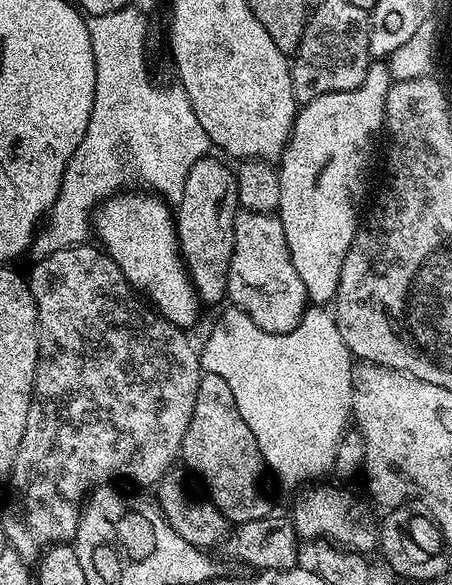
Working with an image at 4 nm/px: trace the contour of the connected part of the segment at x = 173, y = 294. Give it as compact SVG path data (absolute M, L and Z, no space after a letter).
M147 190L133 192L136 192L133 196L124 196L128 194L110 196L98 205L91 222L94 236L101 240L99 243L103 251L108 253L111 260L118 266L118 270L122 270L126 282L130 282L130 286L135 288L155 311L166 317L174 326L185 330L191 329L191 324L200 316L202 302L188 278L184 259L180 257L180 243L176 237L173 209L161 197Z

